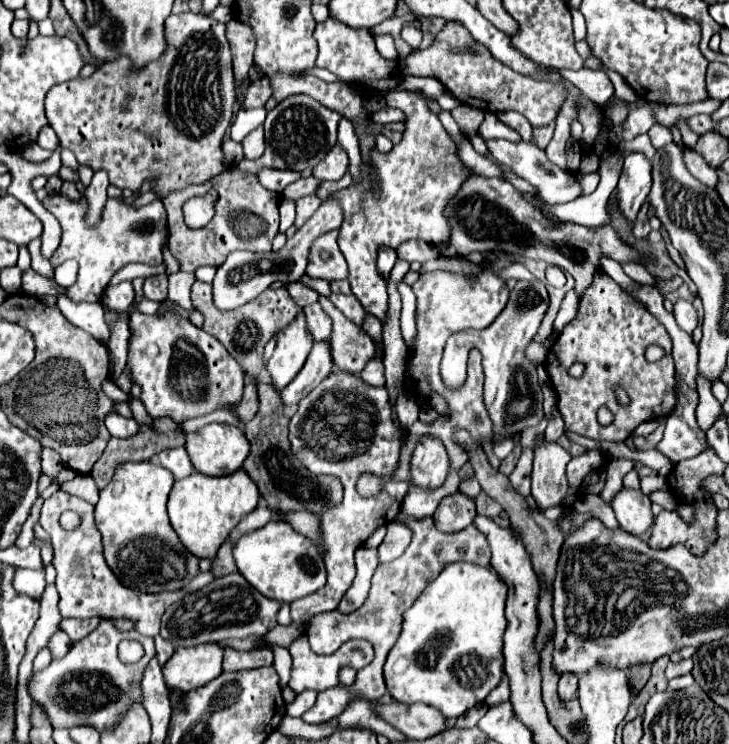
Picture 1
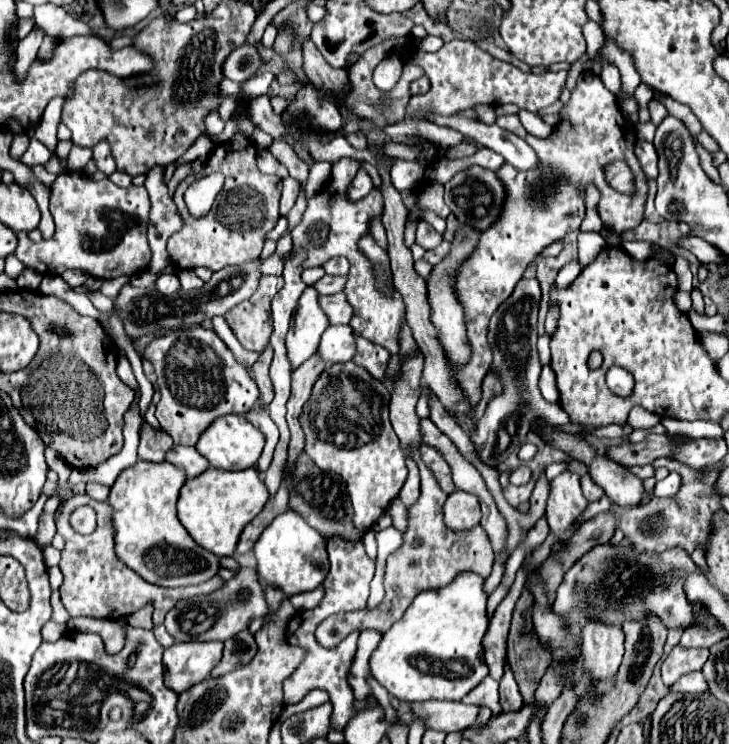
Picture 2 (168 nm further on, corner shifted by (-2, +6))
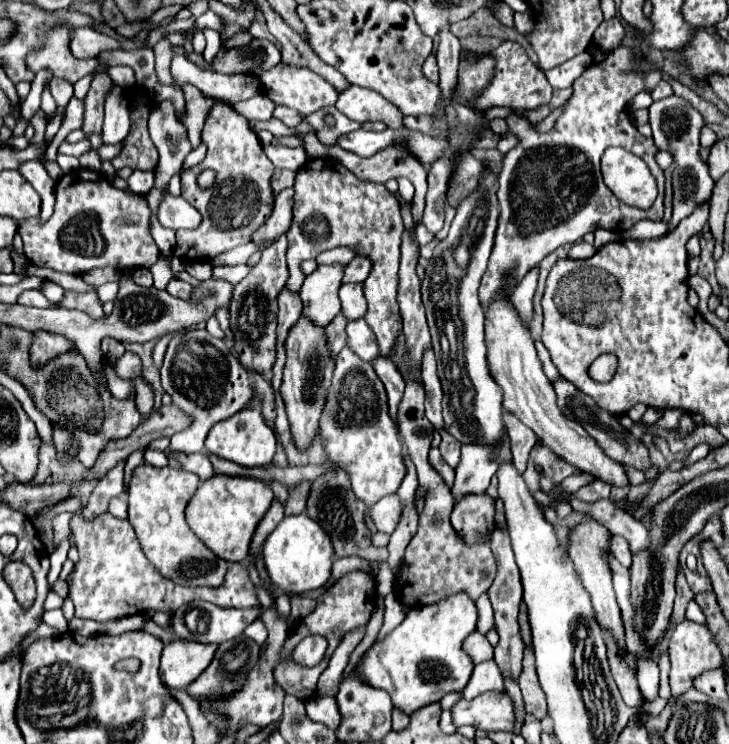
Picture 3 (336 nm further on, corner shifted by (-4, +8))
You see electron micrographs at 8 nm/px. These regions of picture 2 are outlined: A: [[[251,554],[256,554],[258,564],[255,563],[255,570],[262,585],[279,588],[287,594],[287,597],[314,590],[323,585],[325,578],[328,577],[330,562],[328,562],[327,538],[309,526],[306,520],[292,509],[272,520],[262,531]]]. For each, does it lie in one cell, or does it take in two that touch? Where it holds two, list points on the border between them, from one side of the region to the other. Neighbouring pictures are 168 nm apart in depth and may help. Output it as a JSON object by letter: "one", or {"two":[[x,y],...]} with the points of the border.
{"A":"one"}

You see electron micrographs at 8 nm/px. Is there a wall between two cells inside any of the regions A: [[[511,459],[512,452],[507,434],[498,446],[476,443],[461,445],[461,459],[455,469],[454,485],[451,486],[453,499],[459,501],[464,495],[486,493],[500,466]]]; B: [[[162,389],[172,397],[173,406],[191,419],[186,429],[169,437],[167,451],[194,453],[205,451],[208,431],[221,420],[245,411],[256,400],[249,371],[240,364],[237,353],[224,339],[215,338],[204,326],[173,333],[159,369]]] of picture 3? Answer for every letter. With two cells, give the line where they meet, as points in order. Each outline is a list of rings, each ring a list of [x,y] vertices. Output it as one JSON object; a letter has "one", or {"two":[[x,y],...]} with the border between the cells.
{"A":"one","B":"one"}

